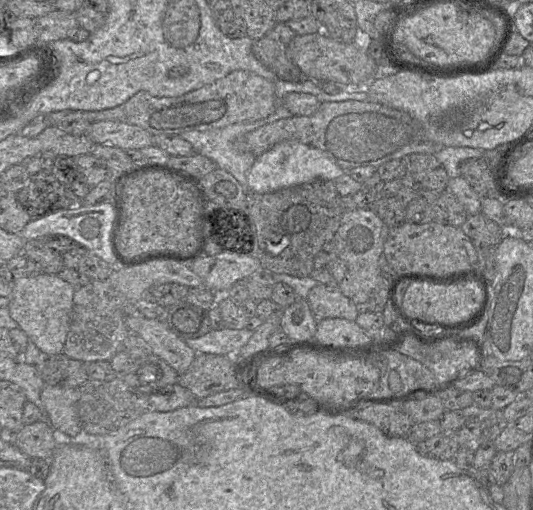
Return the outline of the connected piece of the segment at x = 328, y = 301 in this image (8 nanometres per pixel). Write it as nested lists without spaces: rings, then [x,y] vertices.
[[[318,284],[309,291],[306,300],[318,320],[344,318],[355,321],[359,314],[354,302],[338,286]]]

